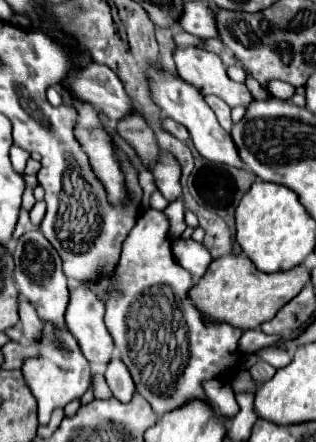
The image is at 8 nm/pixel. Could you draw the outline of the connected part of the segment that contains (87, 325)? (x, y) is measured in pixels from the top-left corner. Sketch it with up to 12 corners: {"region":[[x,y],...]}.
{"region":[[83,284],[69,286],[65,324],[83,356],[105,366],[113,340],[103,300]]}

